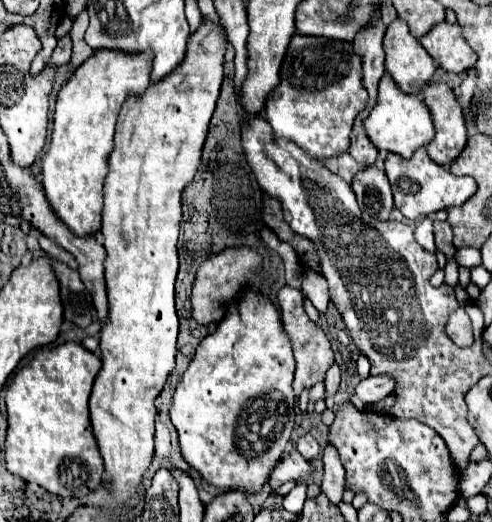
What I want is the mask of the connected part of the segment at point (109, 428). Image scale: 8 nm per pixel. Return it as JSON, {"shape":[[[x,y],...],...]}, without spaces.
{"shape":[[[203,17],[201,25],[187,43],[187,55],[183,63],[167,79],[147,87],[143,95],[129,95],[123,103],[117,131],[115,149],[109,157],[109,173],[105,177],[103,195],[103,223],[101,233],[105,239],[105,279],[109,295],[109,319],[101,325],[101,361],[103,367],[95,377],[93,393],[89,397],[91,425],[99,443],[105,471],[111,475],[111,489],[117,501],[127,501],[137,491],[143,473],[151,465],[153,457],[153,433],[155,433],[155,399],[163,389],[163,383],[175,369],[175,343],[179,331],[179,319],[175,313],[173,287],[177,277],[177,239],[179,223],[183,217],[181,193],[193,181],[199,163],[201,149],[207,137],[209,119],[213,115],[219,87],[223,81],[223,55],[227,51],[227,35],[219,23]]]}

